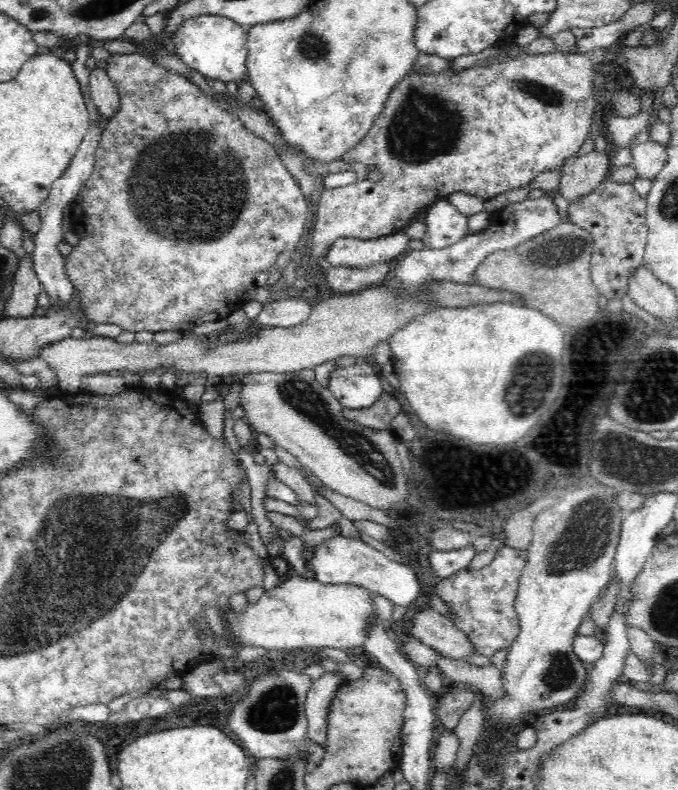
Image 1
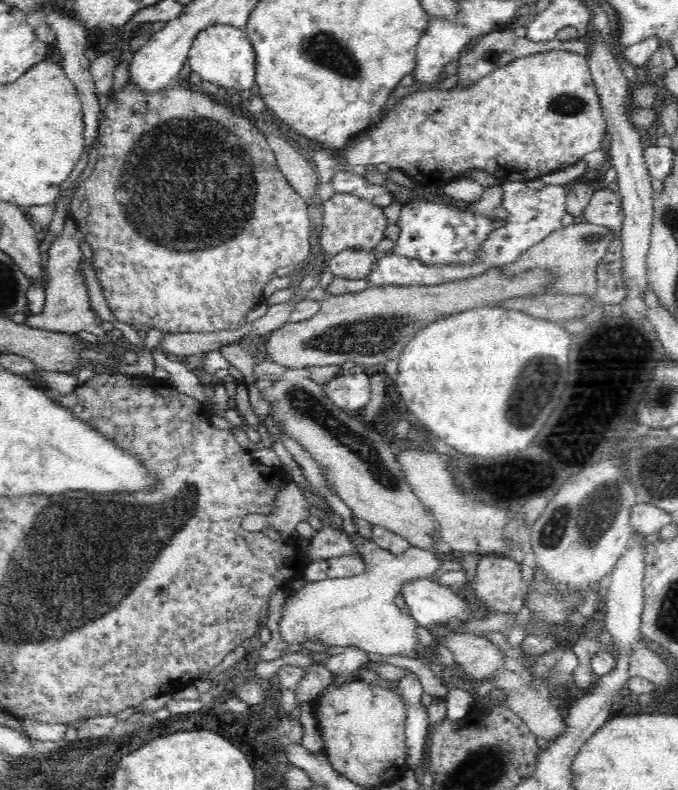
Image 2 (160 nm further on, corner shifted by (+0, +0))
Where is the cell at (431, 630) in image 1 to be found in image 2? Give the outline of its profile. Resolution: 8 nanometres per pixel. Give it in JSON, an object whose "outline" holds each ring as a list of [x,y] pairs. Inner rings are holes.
{"outline":[[[452,632],[444,636],[447,638],[444,646],[454,653],[456,664],[463,666],[474,683],[480,683],[492,672],[505,668],[505,655],[487,637],[472,633],[450,634]]]}

